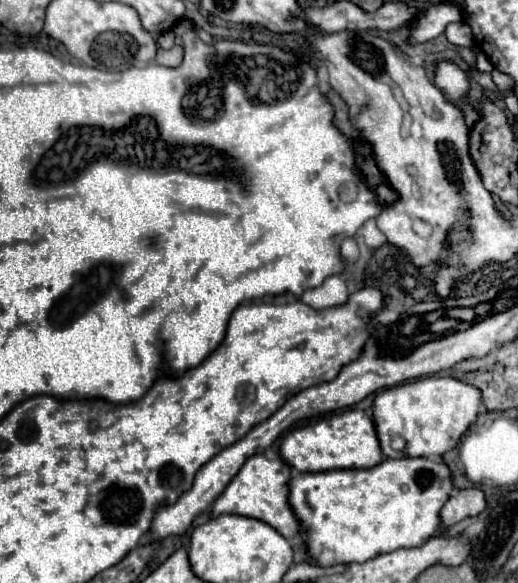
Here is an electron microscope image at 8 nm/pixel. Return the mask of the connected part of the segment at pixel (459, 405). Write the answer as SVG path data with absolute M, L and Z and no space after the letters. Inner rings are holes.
M423 377L379 391L373 399L373 423L381 451L387 457L441 457L445 451L453 449L469 425L475 423L479 405L481 391L453 377ZM397 435L407 441L403 453L391 449L391 439Z

